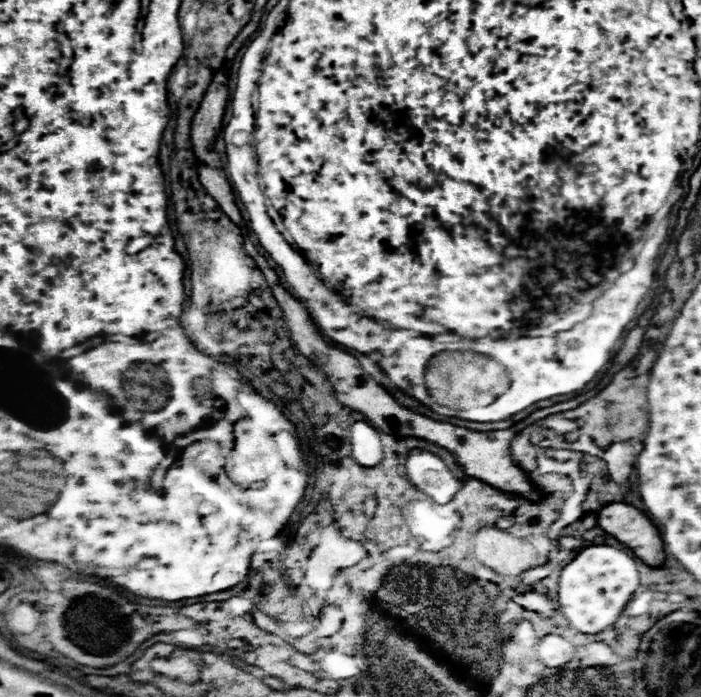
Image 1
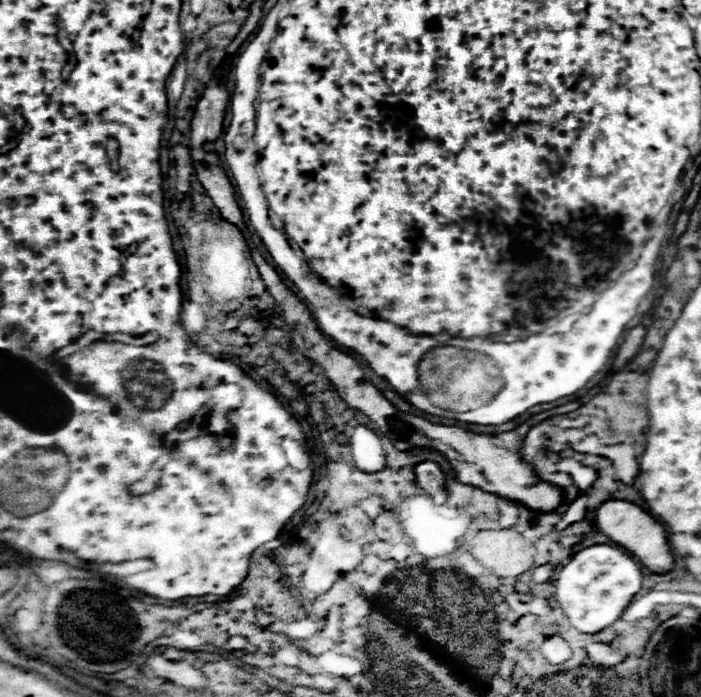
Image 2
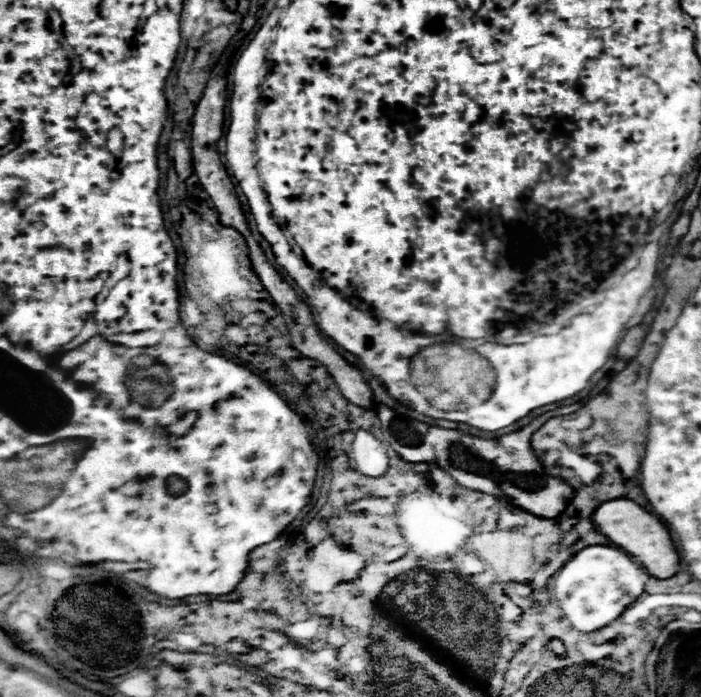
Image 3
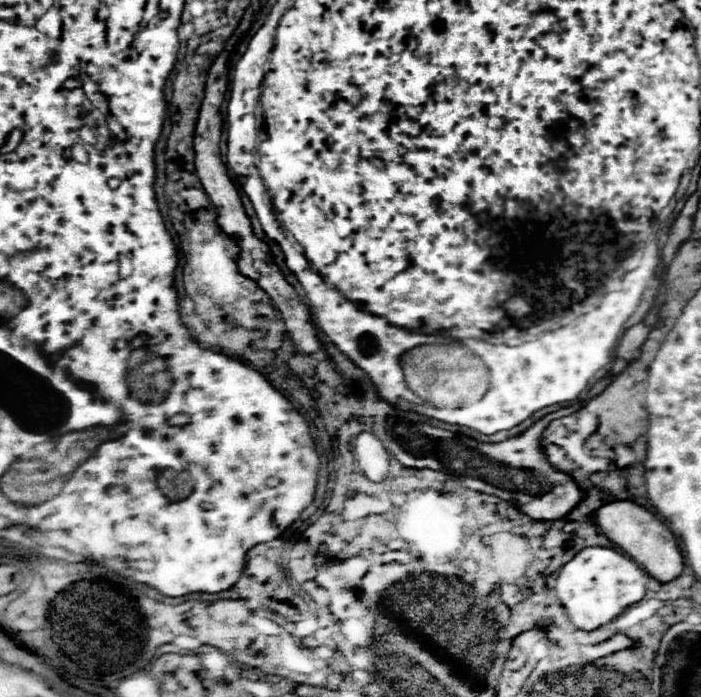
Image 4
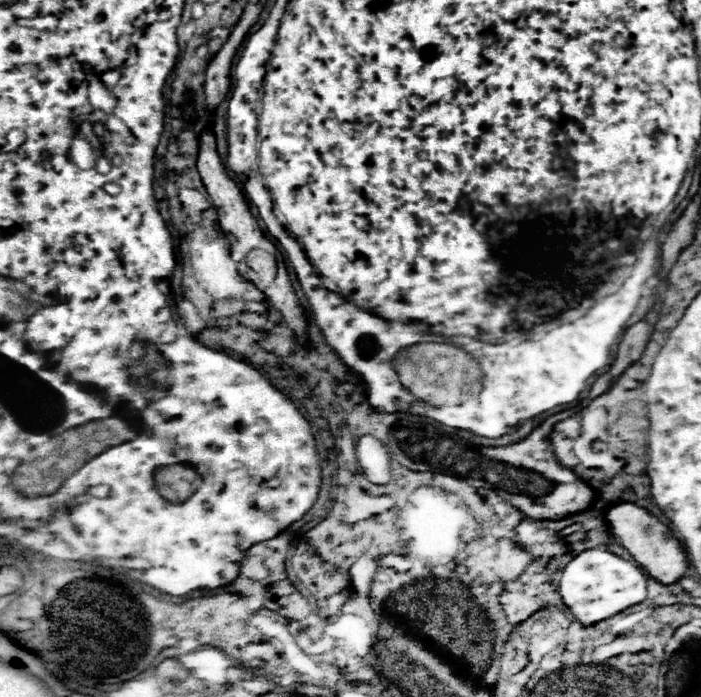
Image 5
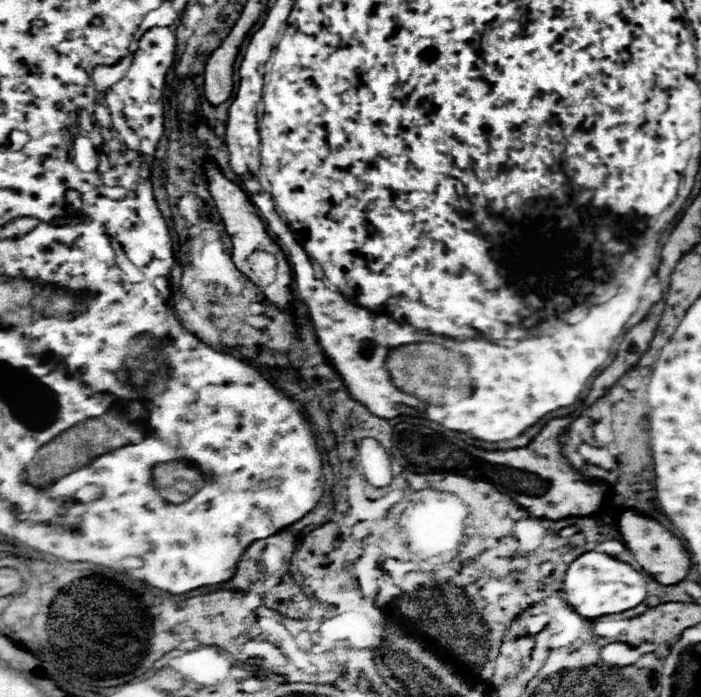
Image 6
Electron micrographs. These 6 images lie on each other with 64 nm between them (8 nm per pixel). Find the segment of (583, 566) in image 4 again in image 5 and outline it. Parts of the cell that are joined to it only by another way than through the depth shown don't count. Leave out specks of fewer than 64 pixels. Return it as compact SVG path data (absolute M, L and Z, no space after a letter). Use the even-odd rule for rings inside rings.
M584 550L578 554L562 572L560 578L560 590L562 600L572 610L574 618L584 624L596 624L600 620L606 620L618 612L624 612L626 608L640 604L646 600L646 574L642 570L634 570L634 564L604 550Z

